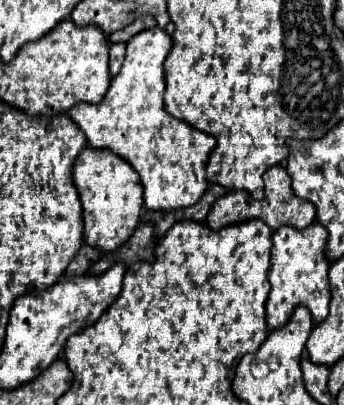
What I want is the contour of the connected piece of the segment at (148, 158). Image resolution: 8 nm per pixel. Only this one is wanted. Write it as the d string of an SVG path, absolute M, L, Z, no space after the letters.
M159 26L135 34L127 42L125 62L103 102L97 106L81 102L69 110L91 148L111 150L135 168L145 188L147 210L177 210L199 202L207 188L205 162L217 144L213 136L173 118L163 108L163 62L171 46L171 36Z

